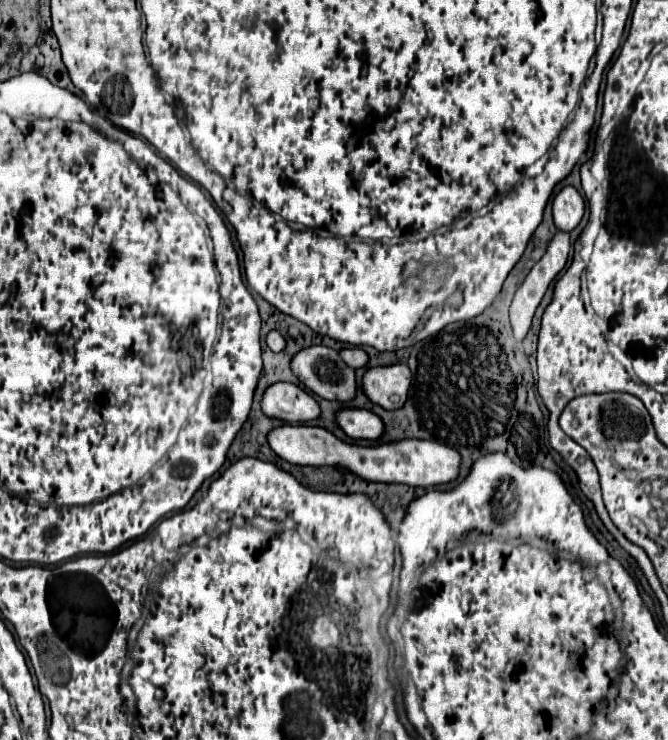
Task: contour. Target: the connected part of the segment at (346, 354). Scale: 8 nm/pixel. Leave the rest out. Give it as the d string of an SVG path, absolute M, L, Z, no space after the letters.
M342 349L340 357L344 359L346 365L350 365L352 369L360 369L368 363L368 355L362 349Z

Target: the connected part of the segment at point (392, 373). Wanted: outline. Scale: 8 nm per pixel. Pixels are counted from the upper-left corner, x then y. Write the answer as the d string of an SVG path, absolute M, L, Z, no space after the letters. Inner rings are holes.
M388 365L388 367L372 367L366 371L362 387L368 399L384 409L400 409L412 385L412 373L406 365ZM396 395L398 401L390 401Z

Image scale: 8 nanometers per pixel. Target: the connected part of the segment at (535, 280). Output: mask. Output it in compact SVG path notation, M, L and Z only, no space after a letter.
M558 231L554 235L554 239L548 245L548 251L532 267L532 271L528 273L528 277L524 279L524 283L518 287L518 291L514 295L514 301L510 305L510 323L514 329L514 337L518 341L522 341L526 337L526 333L530 331L532 317L534 317L544 293L548 291L548 287L552 285L552 281L556 279L556 275L564 269L564 265L568 261L568 253L570 253L568 237L570 235L562 233L562 231Z

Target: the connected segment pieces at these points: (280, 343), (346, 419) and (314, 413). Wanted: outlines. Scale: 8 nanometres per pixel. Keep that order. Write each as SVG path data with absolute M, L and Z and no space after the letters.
M270 331L268 337L266 337L266 343L268 343L268 347L270 347L274 353L284 351L284 347L286 347L286 341L284 341L284 337L282 337L278 331Z
M344 409L338 413L338 425L352 439L378 441L384 433L384 423L378 415L366 409Z
M276 383L268 387L262 399L262 411L268 417L286 423L308 423L318 419L322 413L314 397L294 383Z

